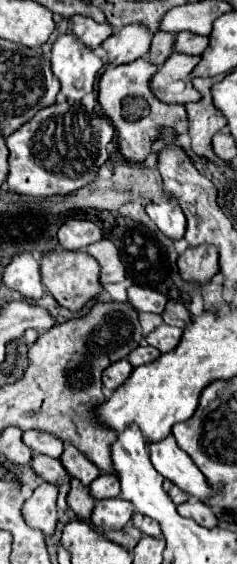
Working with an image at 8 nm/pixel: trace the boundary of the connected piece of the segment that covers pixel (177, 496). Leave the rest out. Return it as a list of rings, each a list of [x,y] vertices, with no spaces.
[[[164,480],[164,490],[168,492],[168,496],[172,498],[172,502],[178,506],[178,504],[182,504],[182,502],[186,502],[190,496],[186,494],[186,492],[182,492],[182,490],[178,490],[170,480]]]

